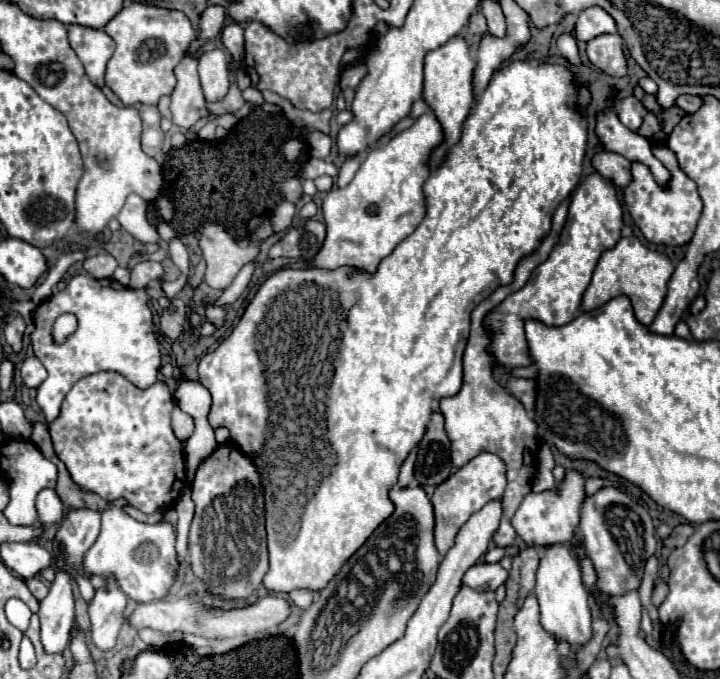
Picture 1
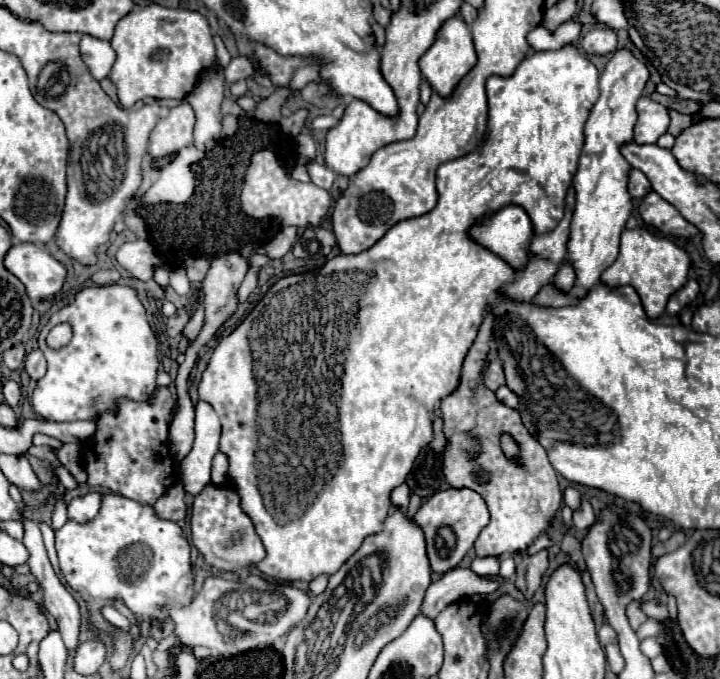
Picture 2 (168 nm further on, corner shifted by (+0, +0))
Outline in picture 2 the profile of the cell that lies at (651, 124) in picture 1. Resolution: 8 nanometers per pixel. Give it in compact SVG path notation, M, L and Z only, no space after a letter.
M671 110L669 114L671 114L669 134L673 134L673 136L679 136L685 128L693 126L697 120L701 120L701 118L703 118L703 116L685 116L685 114L679 114L679 112L675 112L675 110Z

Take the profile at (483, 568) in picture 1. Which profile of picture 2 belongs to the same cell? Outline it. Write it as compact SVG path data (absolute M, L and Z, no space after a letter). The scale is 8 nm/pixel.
M469 568L449 570L447 574L443 574L437 582L433 582L427 588L421 614L427 618L435 618L451 602L459 602L471 594L487 594L497 588L499 588L499 582L483 580Z

